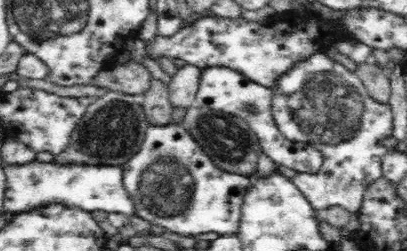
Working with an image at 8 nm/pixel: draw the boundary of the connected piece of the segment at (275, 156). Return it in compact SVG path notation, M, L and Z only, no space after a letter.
M212 67L203 69L200 90L193 106L207 108L208 111L224 112L226 115L246 123L260 143L262 154L274 163L277 172L292 170L295 173L316 174L323 165L322 153L308 143L288 140L280 132L274 119L274 100L276 92L273 88L250 80L241 72L228 67Z

